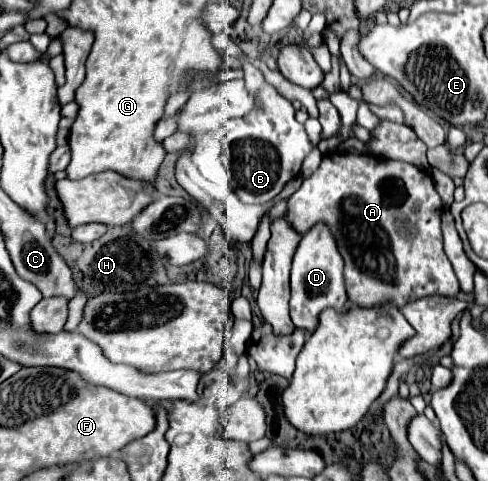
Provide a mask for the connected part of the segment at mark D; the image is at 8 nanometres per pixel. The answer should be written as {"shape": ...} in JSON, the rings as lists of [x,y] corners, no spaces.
{"shape":[[[325,223],[313,225],[301,239],[291,267],[291,299],[289,299],[289,311],[291,321],[295,327],[303,327],[309,333],[317,327],[317,317],[323,309],[343,309],[347,303],[347,289],[345,289],[345,277],[343,277],[343,257],[337,249],[337,241],[331,233],[331,229]]]}

